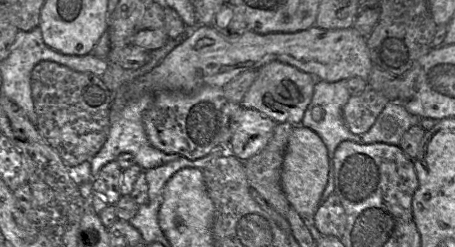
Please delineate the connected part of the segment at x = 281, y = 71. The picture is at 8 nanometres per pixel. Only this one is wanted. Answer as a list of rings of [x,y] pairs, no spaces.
[[[272,61],[258,69],[258,75],[248,89],[242,106],[245,109],[254,109],[266,115],[277,124],[292,124],[300,126],[305,111],[310,104],[316,79],[299,69]]]

